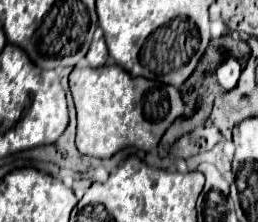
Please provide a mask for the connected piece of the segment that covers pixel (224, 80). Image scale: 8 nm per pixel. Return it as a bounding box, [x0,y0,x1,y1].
[215,57,241,91]

